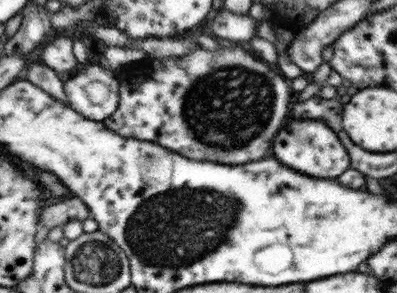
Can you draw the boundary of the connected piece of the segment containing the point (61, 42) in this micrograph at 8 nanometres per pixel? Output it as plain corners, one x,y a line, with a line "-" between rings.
68,37
50,42
44,47
42,56
44,62
65,78
73,78
83,67
74,55
74,39

